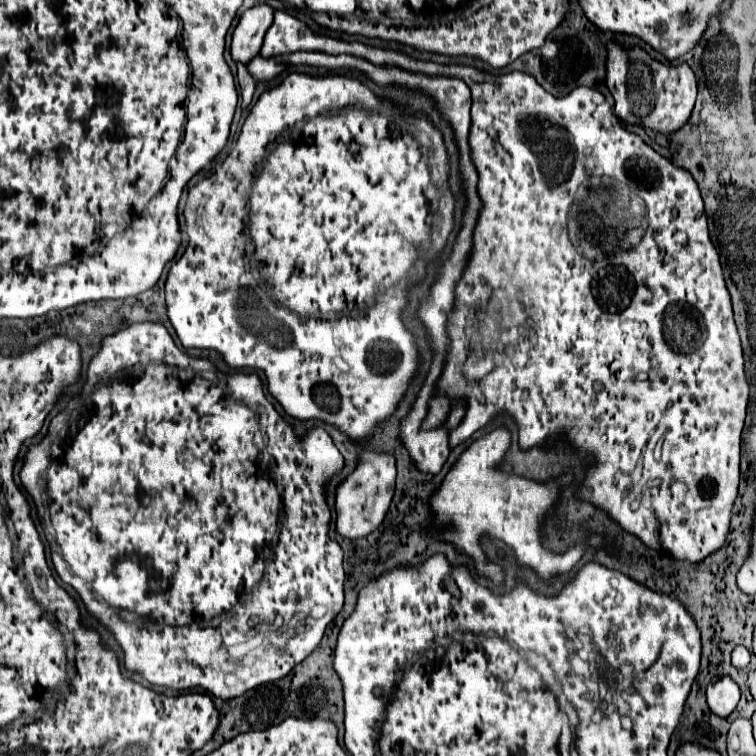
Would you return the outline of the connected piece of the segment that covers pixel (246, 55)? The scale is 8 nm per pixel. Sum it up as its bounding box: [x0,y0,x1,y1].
[232,3,274,63]

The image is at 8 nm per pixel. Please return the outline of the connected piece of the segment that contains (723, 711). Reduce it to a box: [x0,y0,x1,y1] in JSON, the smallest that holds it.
[706,675,740,717]

